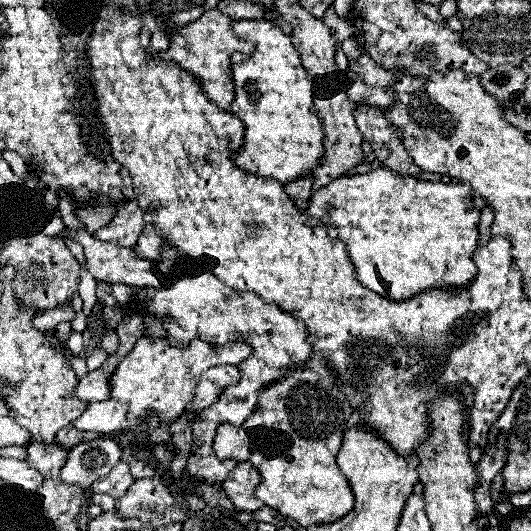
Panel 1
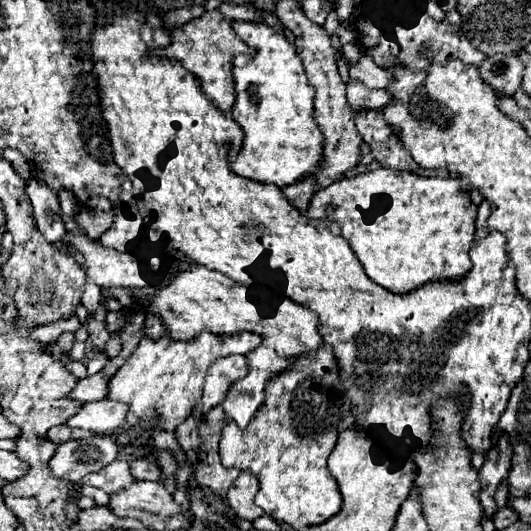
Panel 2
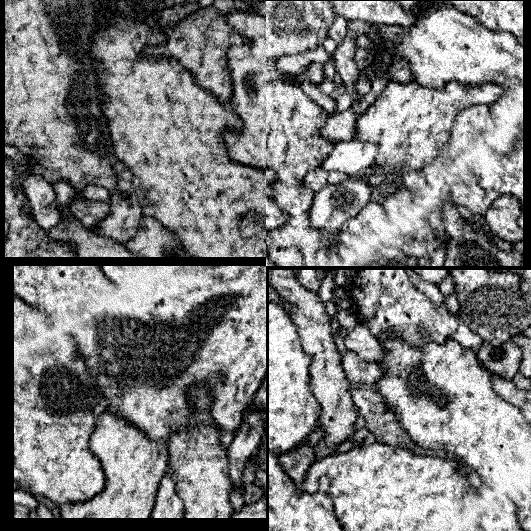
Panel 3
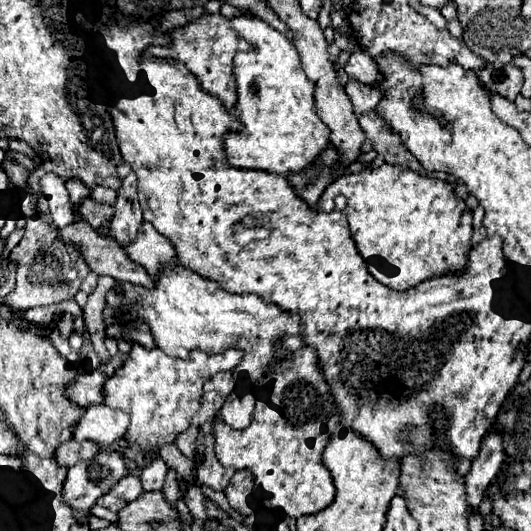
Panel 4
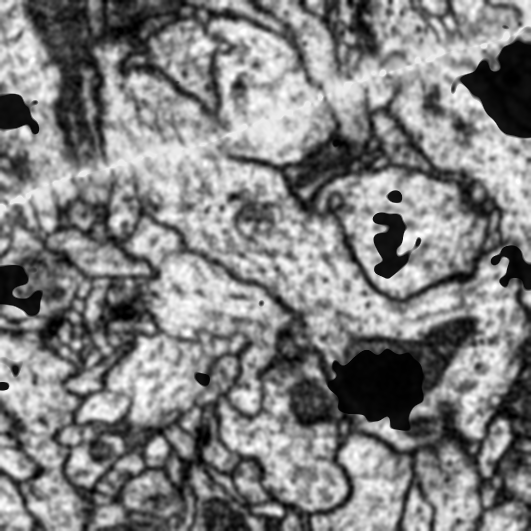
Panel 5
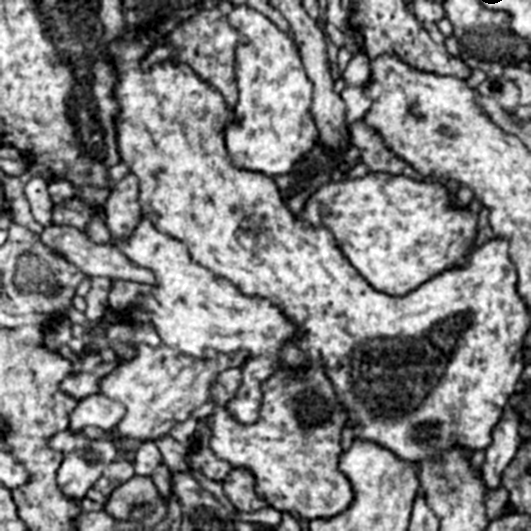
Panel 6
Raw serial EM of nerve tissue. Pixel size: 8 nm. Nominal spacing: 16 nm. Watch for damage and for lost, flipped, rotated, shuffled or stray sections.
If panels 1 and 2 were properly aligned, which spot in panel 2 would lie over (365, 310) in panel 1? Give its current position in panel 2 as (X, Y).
(373, 303)

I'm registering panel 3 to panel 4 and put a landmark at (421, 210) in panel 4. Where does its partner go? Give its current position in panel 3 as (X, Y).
(416, 490)

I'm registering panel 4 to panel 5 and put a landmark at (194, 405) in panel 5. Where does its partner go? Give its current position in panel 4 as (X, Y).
(191, 426)

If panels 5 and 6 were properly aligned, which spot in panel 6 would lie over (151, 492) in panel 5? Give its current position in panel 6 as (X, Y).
(139, 500)

